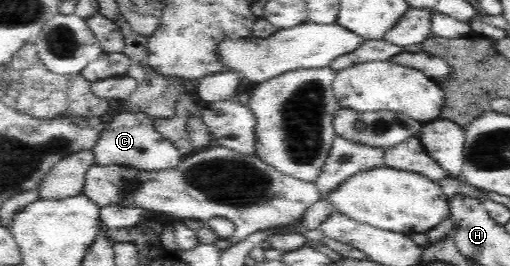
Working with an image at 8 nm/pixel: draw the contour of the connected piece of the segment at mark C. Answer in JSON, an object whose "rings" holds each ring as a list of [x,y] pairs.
{"rings":[[[118,114],[112,117],[110,126],[100,135],[92,148],[94,165],[137,169],[138,172],[163,172],[178,169],[184,158],[174,145],[154,128],[153,119],[147,114]]]}

